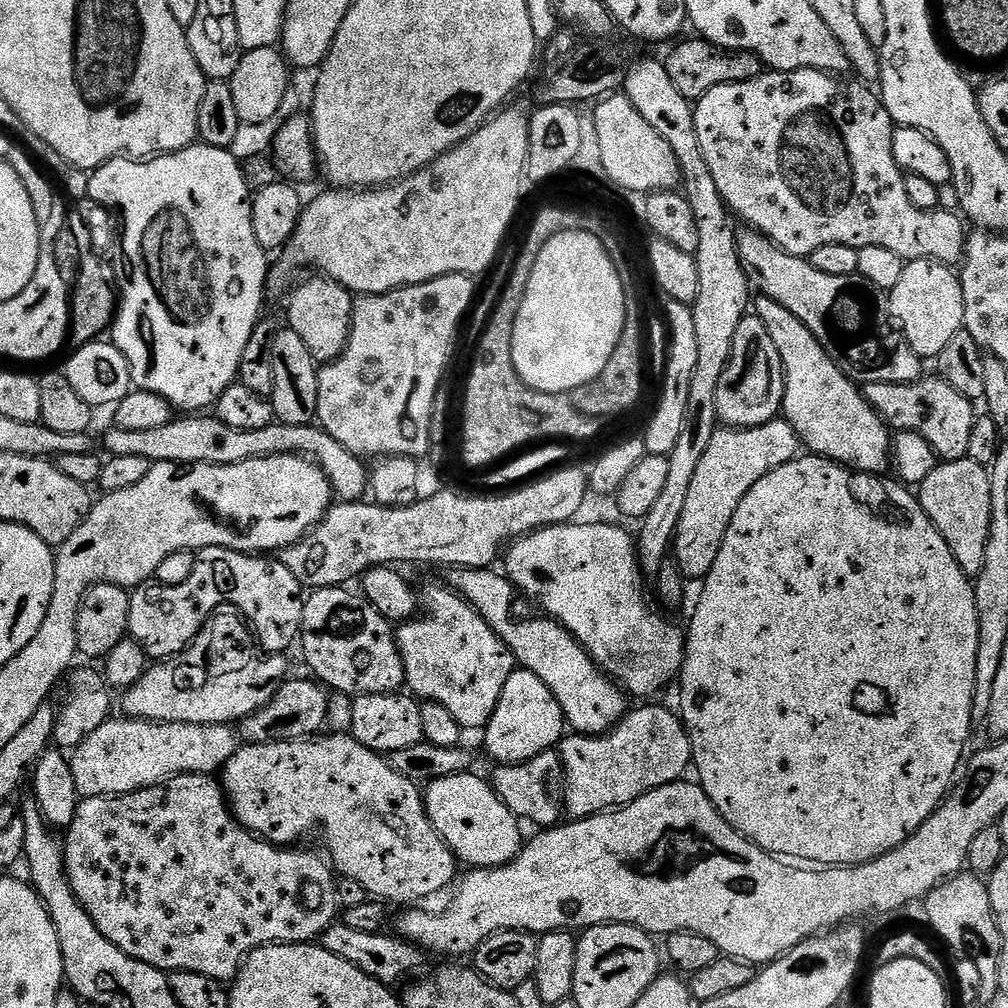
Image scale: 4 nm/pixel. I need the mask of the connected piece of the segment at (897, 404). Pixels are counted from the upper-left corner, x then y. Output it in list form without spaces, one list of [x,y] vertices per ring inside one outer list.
[[[939,375],[930,376],[918,379],[913,384],[870,384],[863,389],[863,393],[889,429],[913,432],[926,438],[926,442],[930,442],[941,457],[967,457],[970,434],[978,418],[977,405],[958,394],[958,390],[954,390],[954,386]]]

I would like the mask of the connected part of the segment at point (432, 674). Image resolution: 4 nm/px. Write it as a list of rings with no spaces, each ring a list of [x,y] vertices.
[[[432,584],[422,592],[422,614],[401,623],[396,632],[396,644],[404,663],[404,679],[421,701],[441,704],[450,710],[460,727],[483,729],[500,701],[506,678],[517,667],[514,654],[504,644],[500,635],[484,620],[482,614],[472,607],[459,592],[451,587]]]

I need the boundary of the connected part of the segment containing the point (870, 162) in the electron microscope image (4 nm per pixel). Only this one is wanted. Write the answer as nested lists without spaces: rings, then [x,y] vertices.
[[[803,68],[793,72],[765,71],[746,82],[734,82],[714,86],[694,104],[694,126],[698,130],[698,146],[702,146],[702,158],[706,158],[706,166],[710,166],[710,174],[714,174],[714,186],[728,203],[729,209],[737,217],[744,219],[749,228],[755,228],[764,236],[769,236],[774,243],[791,256],[810,258],[814,250],[822,250],[822,246],[850,246],[862,249],[866,246],[886,246],[886,250],[894,250],[905,262],[910,260],[936,260],[939,264],[956,266],[963,261],[966,243],[965,221],[955,212],[927,212],[918,210],[914,202],[910,202],[910,194],[906,194],[905,173],[901,172],[894,158],[892,149],[892,134],[894,125],[890,114],[884,109],[884,101],[875,91],[872,92],[863,83],[843,84],[843,79],[827,72],[818,72],[815,68]]]

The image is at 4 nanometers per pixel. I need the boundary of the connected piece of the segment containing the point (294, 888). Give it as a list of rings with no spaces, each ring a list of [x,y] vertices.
[[[189,772],[182,776],[172,776],[163,784],[128,792],[124,796],[105,794],[81,799],[77,806],[77,816],[66,829],[63,845],[64,866],[68,870],[69,880],[72,881],[72,889],[76,891],[77,898],[101,934],[110,942],[114,942],[118,950],[130,954],[130,958],[146,962],[165,974],[193,972],[206,974],[206,978],[214,978],[221,982],[231,982],[236,979],[240,965],[254,949],[264,948],[267,944],[302,944],[315,941],[330,925],[337,923],[338,913],[342,908],[340,897],[337,895],[337,877],[329,861],[323,855],[320,857],[312,852],[299,852],[299,847],[296,846],[277,846],[243,828],[232,814],[221,781],[212,774]]]

